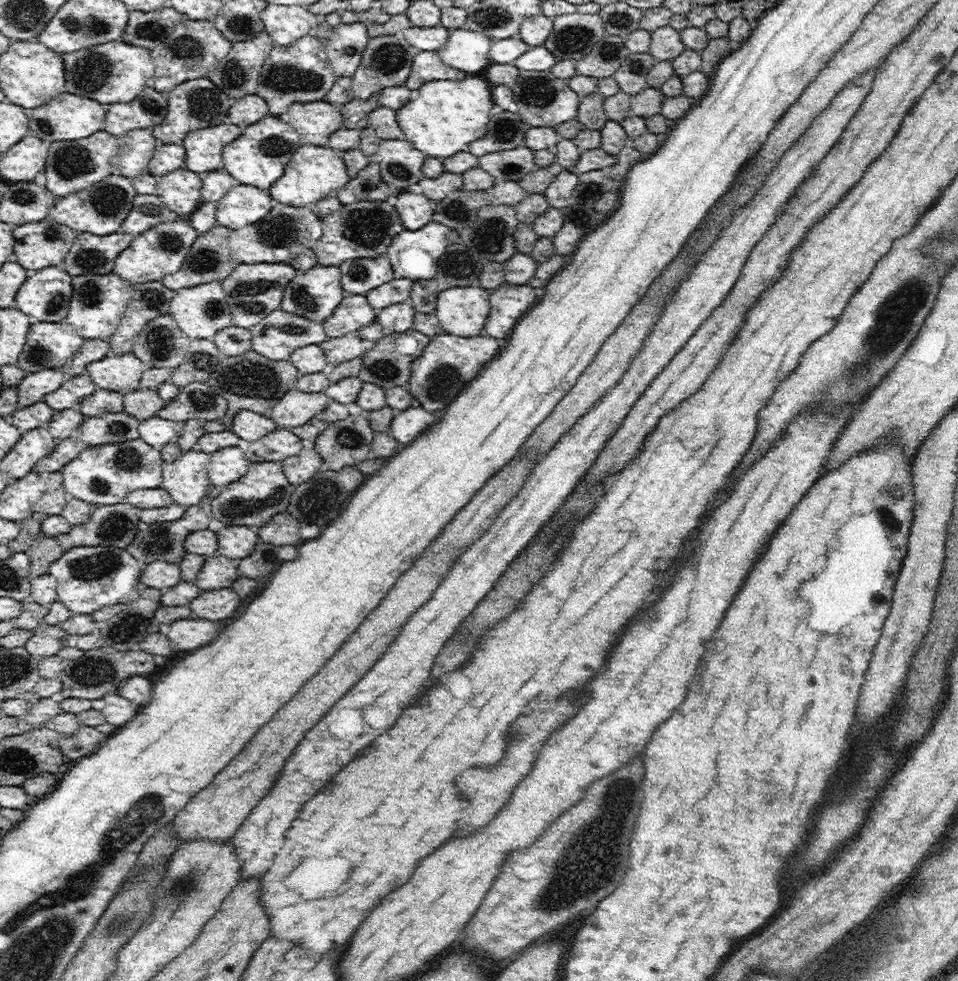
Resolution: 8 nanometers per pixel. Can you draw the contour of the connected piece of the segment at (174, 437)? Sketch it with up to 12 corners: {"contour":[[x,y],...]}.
{"contour":[[158,414],[139,423],[140,437],[161,451],[177,442],[184,421]]}

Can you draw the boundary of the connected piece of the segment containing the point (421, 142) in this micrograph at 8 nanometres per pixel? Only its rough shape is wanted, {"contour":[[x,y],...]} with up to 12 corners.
{"contour":[[482,78],[432,80],[396,111],[404,138],[448,158],[486,134]]}

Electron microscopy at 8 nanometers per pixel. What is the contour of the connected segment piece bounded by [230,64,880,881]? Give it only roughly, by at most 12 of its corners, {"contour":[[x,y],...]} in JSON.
{"contour":[[848,82],[680,282],[627,373],[304,735],[230,843],[268,872],[302,806],[390,730],[442,646],[728,296],[860,110]]}

